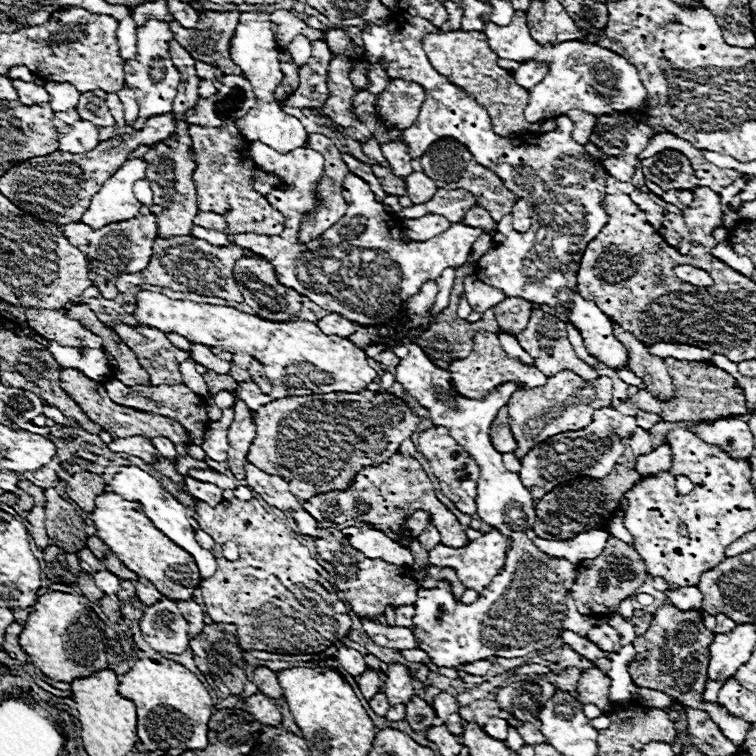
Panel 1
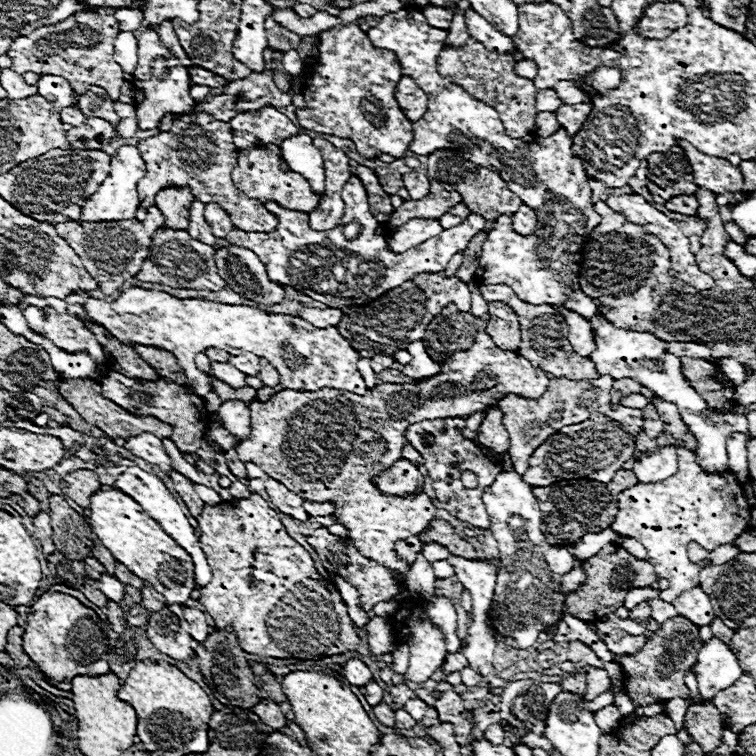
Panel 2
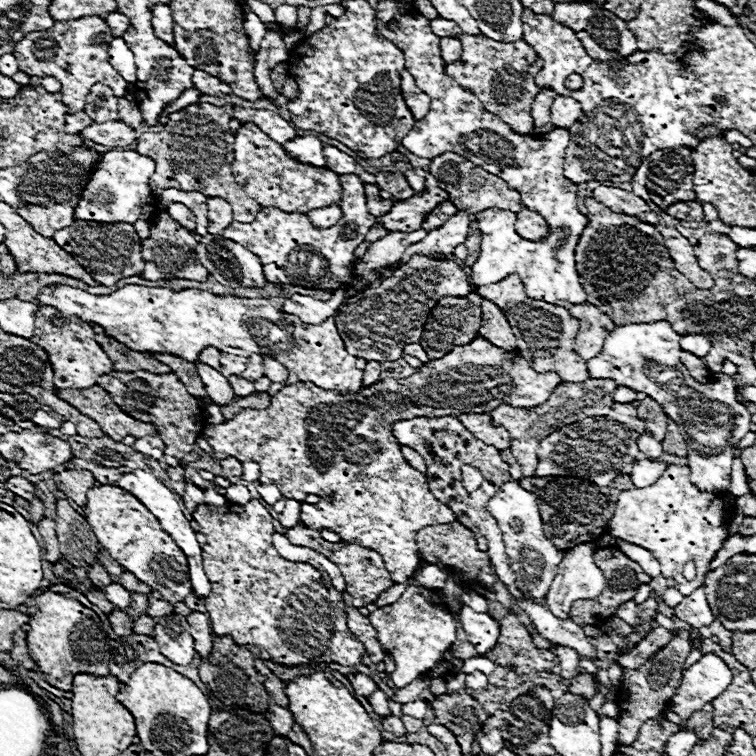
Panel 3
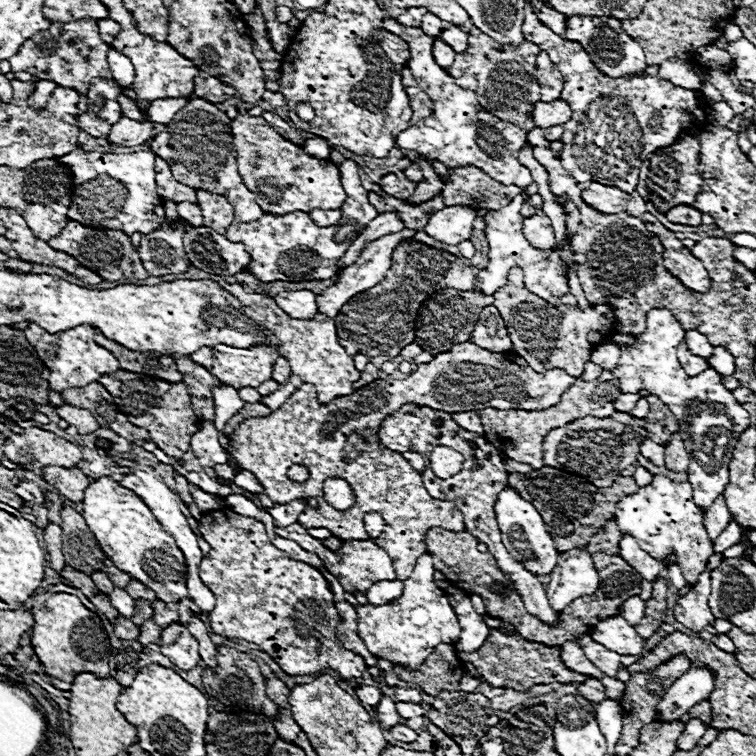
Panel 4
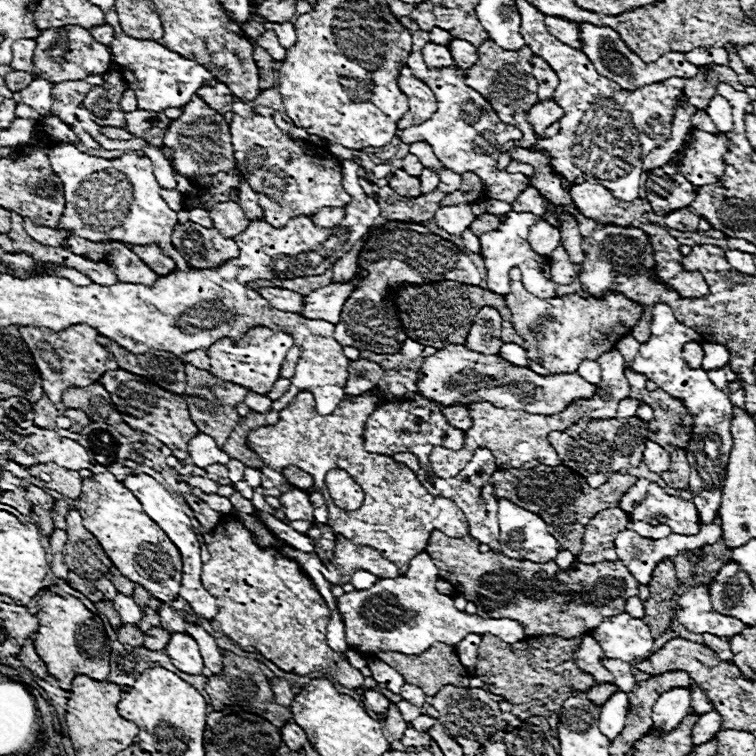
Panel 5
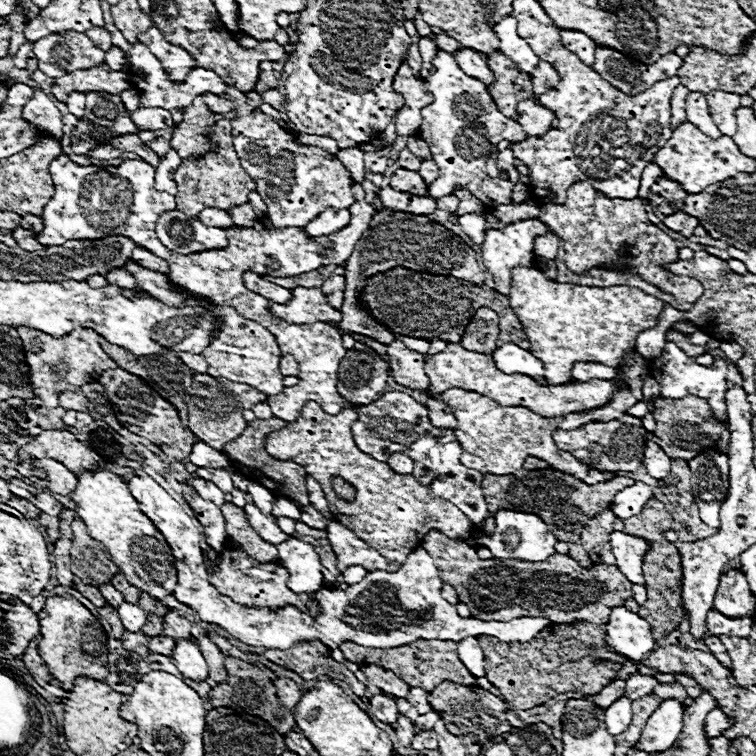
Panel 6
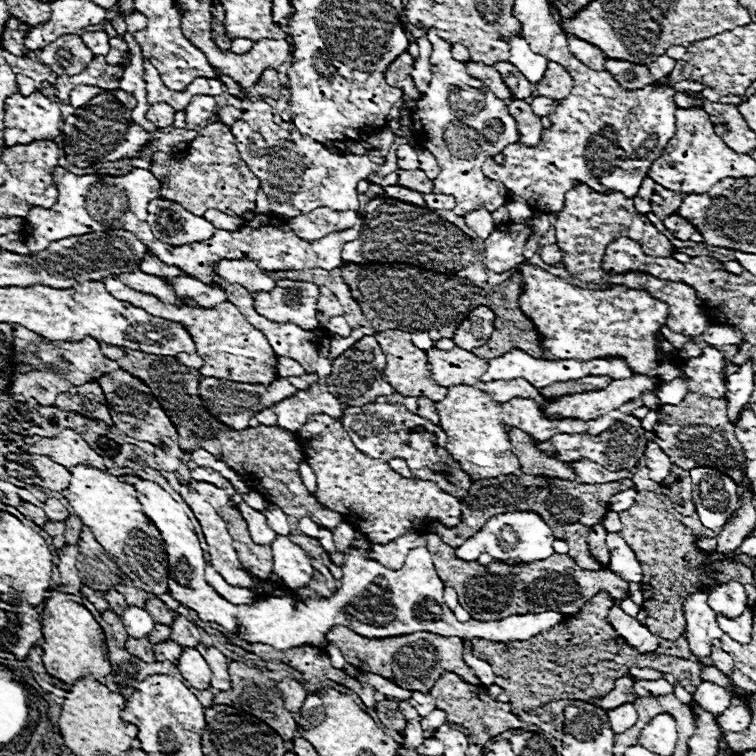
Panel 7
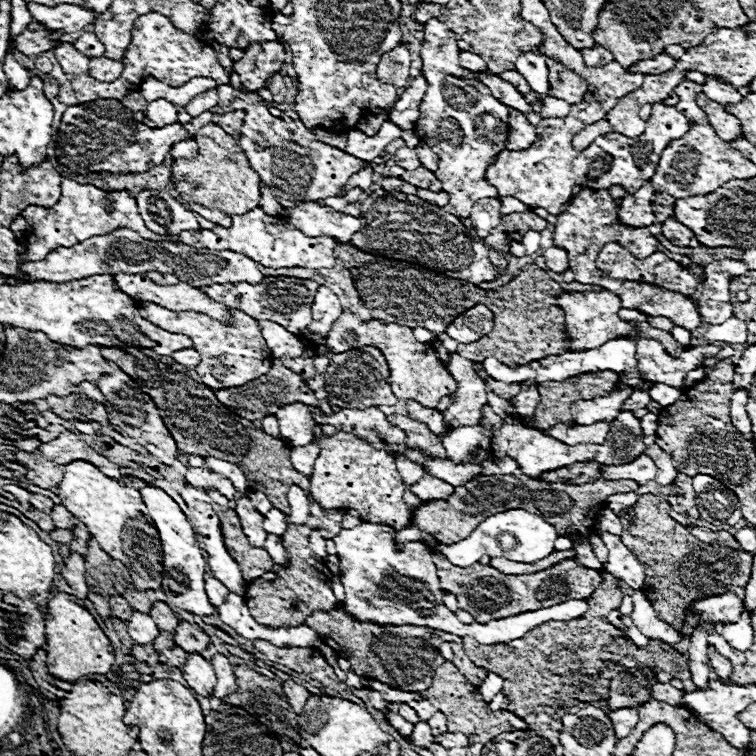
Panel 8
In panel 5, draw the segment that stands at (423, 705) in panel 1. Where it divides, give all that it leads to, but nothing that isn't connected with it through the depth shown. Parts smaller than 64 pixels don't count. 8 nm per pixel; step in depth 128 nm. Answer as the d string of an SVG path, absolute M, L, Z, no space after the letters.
M400 700L398 704L398 710L400 710L400 714L402 714L402 718L406 720L406 722L412 722L414 718L418 718L422 712L420 712L420 708L416 708L416 706L412 706L410 702L406 702L406 700Z

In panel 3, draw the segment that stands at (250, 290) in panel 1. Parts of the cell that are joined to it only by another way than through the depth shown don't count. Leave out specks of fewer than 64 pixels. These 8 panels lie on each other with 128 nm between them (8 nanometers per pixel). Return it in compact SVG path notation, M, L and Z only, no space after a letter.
M220 234L198 238L198 262L228 288L264 288L266 278L260 258Z

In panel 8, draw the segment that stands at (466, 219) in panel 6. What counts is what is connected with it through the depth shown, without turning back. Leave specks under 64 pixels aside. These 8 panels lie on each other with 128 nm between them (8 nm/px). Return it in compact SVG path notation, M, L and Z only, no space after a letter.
M484 198L476 202L470 214L470 222L476 230L476 236L486 238L498 224L500 224L500 200L498 198Z

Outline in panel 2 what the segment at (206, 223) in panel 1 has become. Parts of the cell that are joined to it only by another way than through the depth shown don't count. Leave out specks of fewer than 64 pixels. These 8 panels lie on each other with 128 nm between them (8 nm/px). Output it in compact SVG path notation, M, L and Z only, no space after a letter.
M208 204L208 206L206 206L204 218L206 218L206 222L210 224L212 234L214 234L216 238L226 238L228 232L234 228L232 222L230 222L230 218L228 218L228 214L226 214L220 206L216 206L216 204Z

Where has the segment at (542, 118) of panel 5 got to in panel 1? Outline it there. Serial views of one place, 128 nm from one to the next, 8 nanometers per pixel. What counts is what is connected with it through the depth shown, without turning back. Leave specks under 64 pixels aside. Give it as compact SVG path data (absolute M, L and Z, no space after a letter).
M580 108L568 110L566 116L574 122L572 138L576 138L576 142L580 142L580 144L588 144L592 132L594 132L594 128L596 128L596 118L590 116L590 114L586 114L586 112L582 112Z

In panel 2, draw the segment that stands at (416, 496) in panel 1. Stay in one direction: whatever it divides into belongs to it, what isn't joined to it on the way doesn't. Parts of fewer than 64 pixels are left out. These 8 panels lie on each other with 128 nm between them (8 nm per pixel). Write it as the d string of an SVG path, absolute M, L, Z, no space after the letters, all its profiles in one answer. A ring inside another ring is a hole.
M402 458L386 472L376 476L374 484L388 496L410 496L424 490L424 476L412 462ZM304 502L304 510L310 514L310 516L332 516L336 506L334 502Z

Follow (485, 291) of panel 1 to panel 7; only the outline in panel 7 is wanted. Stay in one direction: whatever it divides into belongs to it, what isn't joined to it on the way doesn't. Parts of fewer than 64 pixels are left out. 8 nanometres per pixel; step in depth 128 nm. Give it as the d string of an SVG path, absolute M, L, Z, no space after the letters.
M522 264L518 272L522 274L518 304L540 334L546 360L624 358L634 374L658 374L654 335L666 324L666 302L652 298L646 290L630 290L626 286L584 290L532 264Z

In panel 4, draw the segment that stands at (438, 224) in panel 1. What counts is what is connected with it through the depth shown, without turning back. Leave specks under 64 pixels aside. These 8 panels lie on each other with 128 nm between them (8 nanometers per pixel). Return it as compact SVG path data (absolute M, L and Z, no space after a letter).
M406 228L406 230L402 230L402 232L388 234L388 236L382 236L382 238L374 240L374 242L370 242L370 244L364 248L364 252L360 254L360 258L344 270L342 278L340 278L334 286L326 288L322 294L316 296L316 300L320 302L320 312L326 314L326 316L330 316L330 318L336 318L336 314L340 312L340 308L344 306L344 302L348 302L348 300L350 300L352 296L356 296L358 292L364 292L364 290L372 288L372 286L376 286L376 284L386 276L386 272L388 272L388 268L390 268L390 264L392 264L392 252L394 252L394 248L396 248L400 242L404 242L404 240L408 240L408 238L414 238L414 236L416 236L416 230L408 230L408 228Z

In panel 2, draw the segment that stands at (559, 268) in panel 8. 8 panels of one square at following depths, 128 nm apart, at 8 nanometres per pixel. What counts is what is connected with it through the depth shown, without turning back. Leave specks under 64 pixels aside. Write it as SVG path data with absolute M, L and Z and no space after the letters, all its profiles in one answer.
M522 204L520 210L512 216L512 222L514 222L514 230L518 234L524 234L524 236L532 234L532 230L536 230L536 224L538 224L534 210L528 208L526 204Z

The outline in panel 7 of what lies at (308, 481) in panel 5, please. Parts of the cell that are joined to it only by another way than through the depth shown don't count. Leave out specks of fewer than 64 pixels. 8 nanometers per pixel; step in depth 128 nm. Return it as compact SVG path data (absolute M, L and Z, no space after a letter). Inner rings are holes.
M99 341L102 353L111 360L118 363L121 369L139 378L152 388L152 394L158 398L170 420L174 422L178 430L178 442L182 450L196 450L196 446L204 446L210 454L222 454L226 464L241 476L247 485L253 489L266 491L268 502L276 504L278 508L284 510L284 514L292 520L300 520L302 516L312 518L316 524L324 528L336 528L344 518L336 512L330 512L324 508L320 502L316 502L314 496L306 490L306 486L300 480L298 466L302 462L302 450L296 442L296 438L278 426L264 426L260 424L258 428L248 428L242 432L226 430L216 422L198 402L198 380L200 372L182 366L176 358L156 358L154 354L140 354L132 350L124 350L117 346L110 346ZM137 364L142 370L137 370ZM148 372L148 374L145 374ZM268 491L268 492L267 492Z

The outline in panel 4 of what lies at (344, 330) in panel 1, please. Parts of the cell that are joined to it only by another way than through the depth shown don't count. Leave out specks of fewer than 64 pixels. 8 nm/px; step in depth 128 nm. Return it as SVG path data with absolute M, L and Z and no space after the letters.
M296 290L296 292L282 292L274 296L276 304L292 318L312 320L318 314L316 294L310 290Z

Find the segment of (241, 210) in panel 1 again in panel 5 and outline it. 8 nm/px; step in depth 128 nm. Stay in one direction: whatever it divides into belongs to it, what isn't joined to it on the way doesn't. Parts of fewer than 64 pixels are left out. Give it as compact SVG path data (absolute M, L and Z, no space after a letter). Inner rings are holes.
M192 96L190 102L182 108L182 116L170 122L162 138L162 146L172 154L174 170L190 182L198 176L212 176L238 166L234 158L230 124L224 120L222 114L212 110L200 96ZM242 178L240 180L240 190L238 190L238 204L244 210L248 220L260 220L262 218L262 208L258 204L256 192L248 186L248 182Z

